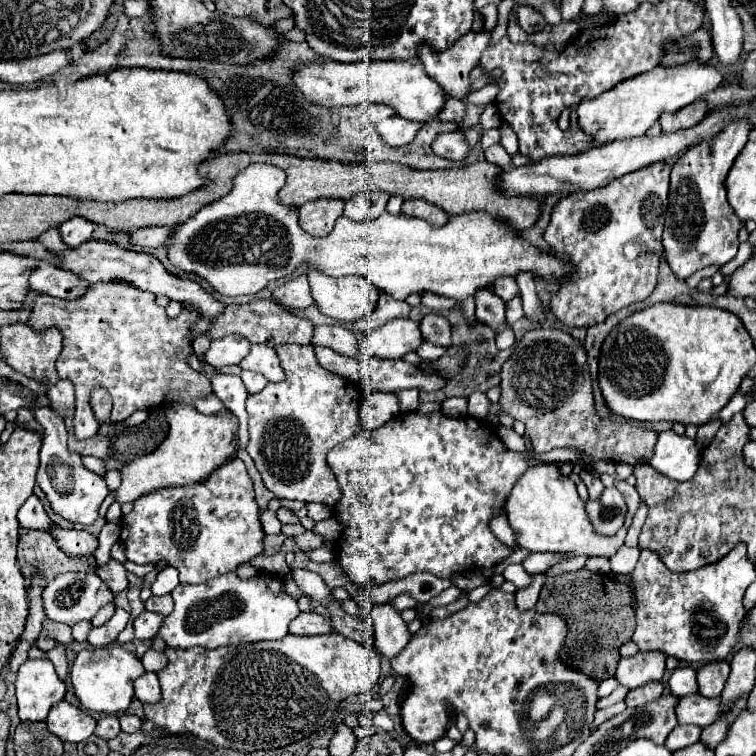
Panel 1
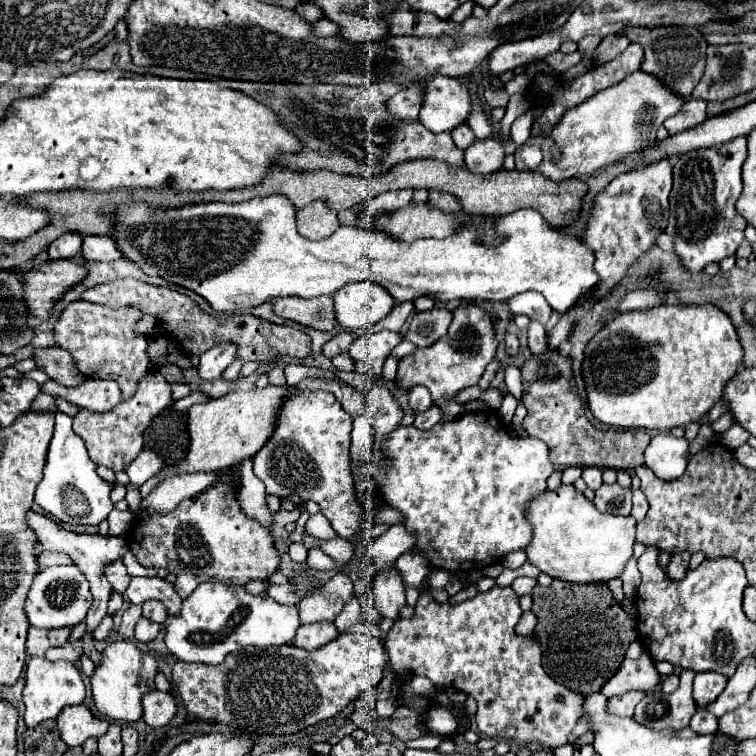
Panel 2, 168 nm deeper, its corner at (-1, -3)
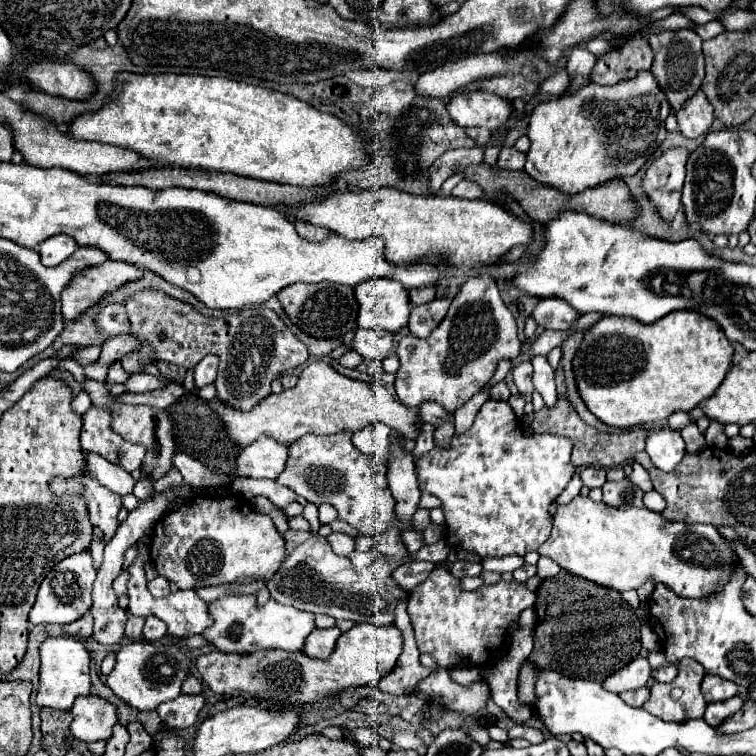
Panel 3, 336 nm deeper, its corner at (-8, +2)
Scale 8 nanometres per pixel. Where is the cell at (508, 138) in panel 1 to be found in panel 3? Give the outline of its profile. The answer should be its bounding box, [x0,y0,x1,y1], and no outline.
[591,38,653,84]

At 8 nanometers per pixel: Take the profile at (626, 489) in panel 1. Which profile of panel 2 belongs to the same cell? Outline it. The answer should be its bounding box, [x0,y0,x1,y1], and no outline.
[632,489,648,521]

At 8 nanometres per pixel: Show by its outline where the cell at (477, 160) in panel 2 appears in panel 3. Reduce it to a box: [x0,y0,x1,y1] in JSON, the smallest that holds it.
[497,146,525,170]

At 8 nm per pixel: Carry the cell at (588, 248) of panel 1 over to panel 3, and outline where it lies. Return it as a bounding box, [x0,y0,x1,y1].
[641,148,687,222]

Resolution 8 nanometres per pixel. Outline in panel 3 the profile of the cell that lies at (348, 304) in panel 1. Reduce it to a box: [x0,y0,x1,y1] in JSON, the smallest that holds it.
[355,278,411,332]

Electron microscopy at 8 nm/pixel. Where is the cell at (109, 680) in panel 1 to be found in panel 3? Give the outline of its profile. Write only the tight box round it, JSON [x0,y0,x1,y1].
[107,642,189,710]

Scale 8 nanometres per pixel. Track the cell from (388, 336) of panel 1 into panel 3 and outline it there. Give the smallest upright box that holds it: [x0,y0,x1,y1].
[353,330,393,360]

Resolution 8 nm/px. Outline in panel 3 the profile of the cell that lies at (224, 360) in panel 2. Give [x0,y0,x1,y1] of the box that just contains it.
[195,354,219,388]

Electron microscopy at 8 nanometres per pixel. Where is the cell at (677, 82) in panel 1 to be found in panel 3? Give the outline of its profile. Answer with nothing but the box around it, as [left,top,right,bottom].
[523,70,671,192]

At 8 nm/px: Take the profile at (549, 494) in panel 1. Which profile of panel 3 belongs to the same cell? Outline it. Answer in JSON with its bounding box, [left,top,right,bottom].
[537,496,737,598]

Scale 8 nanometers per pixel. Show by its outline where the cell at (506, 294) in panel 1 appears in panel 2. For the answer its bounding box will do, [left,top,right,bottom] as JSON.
[508,291,552,325]

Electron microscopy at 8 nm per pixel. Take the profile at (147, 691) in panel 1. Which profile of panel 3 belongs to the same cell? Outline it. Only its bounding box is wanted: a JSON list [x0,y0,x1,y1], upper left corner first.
[157,694,203,728]

